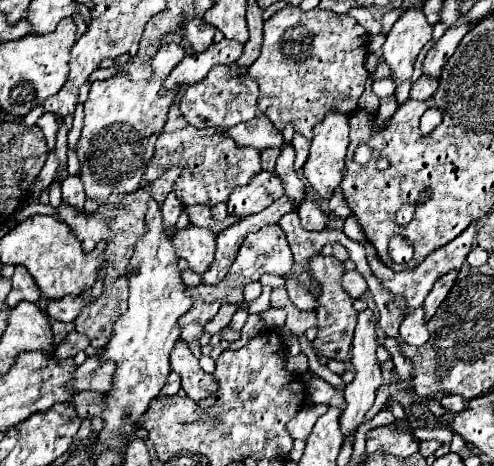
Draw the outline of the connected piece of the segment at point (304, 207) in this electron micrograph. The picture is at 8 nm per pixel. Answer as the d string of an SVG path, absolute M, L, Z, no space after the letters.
M304 199L304 203L300 203L298 207L298 217L300 223L306 231L322 231L326 229L326 215L322 213L320 205L314 199Z

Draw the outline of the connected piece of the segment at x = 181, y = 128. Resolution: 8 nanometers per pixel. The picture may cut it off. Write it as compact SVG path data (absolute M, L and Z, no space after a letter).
M178 105L170 107L168 123L156 141L156 153L150 159L144 179L140 187L152 183L164 169L174 165L182 165L182 175L174 183L174 193L182 201L182 205L206 205L212 207L228 199L228 195L250 181L254 173L260 171L260 151L252 147L238 147L228 135L222 135L218 129L198 129L182 119L178 127L174 127L174 115L182 115Z

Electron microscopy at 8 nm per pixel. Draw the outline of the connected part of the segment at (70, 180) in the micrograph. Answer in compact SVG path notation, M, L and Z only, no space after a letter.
M68 175L64 181L62 181L62 199L76 207L78 211L82 211L82 205L84 205L84 187L80 183L80 177L74 177L74 175Z

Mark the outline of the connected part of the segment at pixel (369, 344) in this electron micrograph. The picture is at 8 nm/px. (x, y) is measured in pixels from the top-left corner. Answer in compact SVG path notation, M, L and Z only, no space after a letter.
M364 309L362 313L358 313L358 325L354 331L354 343L352 343L352 363L356 369L354 381L346 385L344 395L346 395L346 409L340 415L340 431L346 437L354 435L354 431L358 429L358 425L364 421L364 415L368 413L368 409L374 405L374 397L378 387L382 385L382 371L380 365L376 363L376 347L378 347L378 337L374 333L374 325L376 325L376 317L372 313L372 309Z

